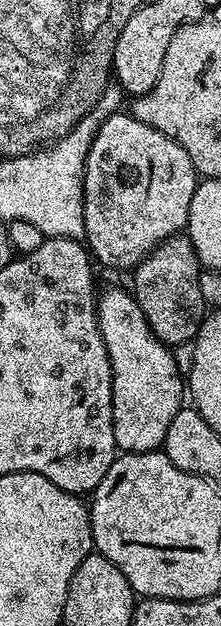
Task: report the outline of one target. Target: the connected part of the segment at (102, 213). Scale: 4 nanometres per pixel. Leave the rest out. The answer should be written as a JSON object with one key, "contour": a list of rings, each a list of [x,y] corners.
{"contour":[[[125,111],[115,112],[100,126],[99,133],[96,134],[91,149],[88,150],[86,176],[83,178],[83,189],[86,191],[85,243],[93,259],[106,268],[127,268],[127,270],[137,268],[155,245],[185,229],[192,194],[199,179],[192,166],[192,158],[188,158],[186,151],[172,138],[140,122]]]}

